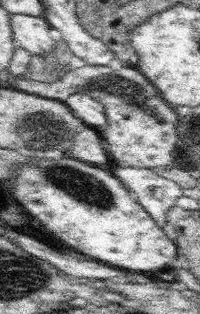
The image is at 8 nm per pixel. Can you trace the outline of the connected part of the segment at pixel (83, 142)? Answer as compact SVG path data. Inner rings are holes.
M88 127L84 132L76 134L74 144L72 144L72 151L68 152L68 156L74 160L89 165L92 164L92 166L94 166L94 164L96 164L96 166L102 166L102 164L106 164L106 162L111 162L106 144L97 128Z

